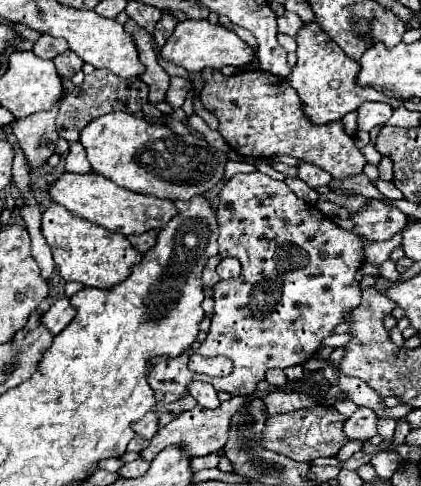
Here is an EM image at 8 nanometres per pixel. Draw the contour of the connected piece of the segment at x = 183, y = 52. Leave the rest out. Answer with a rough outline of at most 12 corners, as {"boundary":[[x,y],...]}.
{"boundary":[[207,19],[179,21],[159,53],[189,73],[249,65],[255,51]]}

